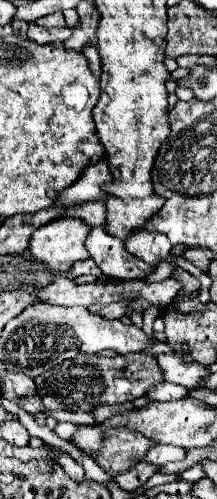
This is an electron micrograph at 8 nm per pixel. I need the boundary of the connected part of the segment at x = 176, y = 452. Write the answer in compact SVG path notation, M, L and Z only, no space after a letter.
M153 445L149 449L149 455L145 455L145 463L157 463L157 465L165 465L169 461L179 461L185 457L185 449L183 447L173 447L173 445Z

